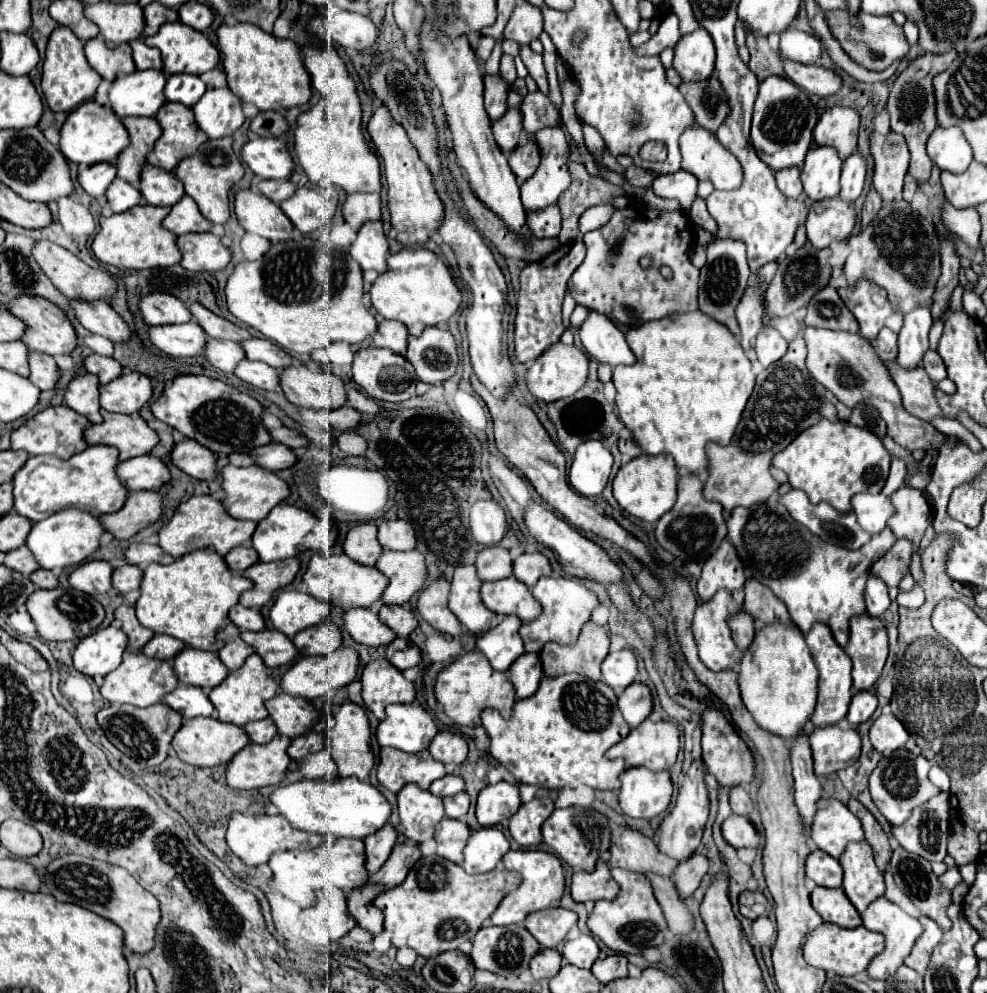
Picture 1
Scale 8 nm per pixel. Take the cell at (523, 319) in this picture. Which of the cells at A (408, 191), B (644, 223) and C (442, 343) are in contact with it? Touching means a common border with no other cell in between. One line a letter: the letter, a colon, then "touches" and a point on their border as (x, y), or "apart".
A: apart
B: touches (580, 264)
C: apart

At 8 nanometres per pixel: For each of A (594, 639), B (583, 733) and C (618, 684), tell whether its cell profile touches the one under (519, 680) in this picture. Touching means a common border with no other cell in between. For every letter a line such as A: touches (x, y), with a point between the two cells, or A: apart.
A: touches (541, 663)
B: touches (534, 692)
C: apart

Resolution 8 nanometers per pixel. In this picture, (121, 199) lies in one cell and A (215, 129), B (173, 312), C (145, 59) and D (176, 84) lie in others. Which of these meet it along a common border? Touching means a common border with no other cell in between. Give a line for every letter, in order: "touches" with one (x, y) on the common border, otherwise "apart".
A: apart
B: apart
C: apart
D: apart

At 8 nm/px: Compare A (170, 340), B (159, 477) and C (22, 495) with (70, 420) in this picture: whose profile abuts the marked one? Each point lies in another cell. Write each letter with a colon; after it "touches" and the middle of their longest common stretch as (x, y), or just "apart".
A: apart
B: apart
C: touches (58, 456)

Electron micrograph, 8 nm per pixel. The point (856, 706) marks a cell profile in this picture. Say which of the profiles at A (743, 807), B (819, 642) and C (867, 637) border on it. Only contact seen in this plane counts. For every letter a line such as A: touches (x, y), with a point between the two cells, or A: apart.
A: apart
B: touches (848, 704)
C: touches (863, 689)

